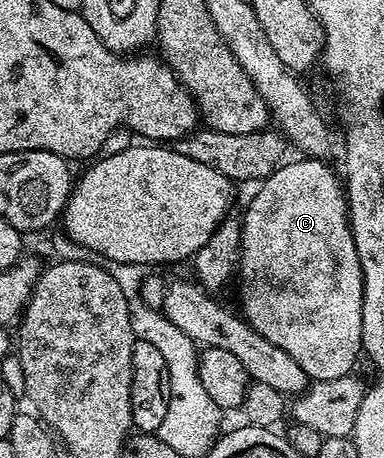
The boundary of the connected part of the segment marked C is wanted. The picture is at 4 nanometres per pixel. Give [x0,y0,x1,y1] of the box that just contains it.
[239,157,363,382]

